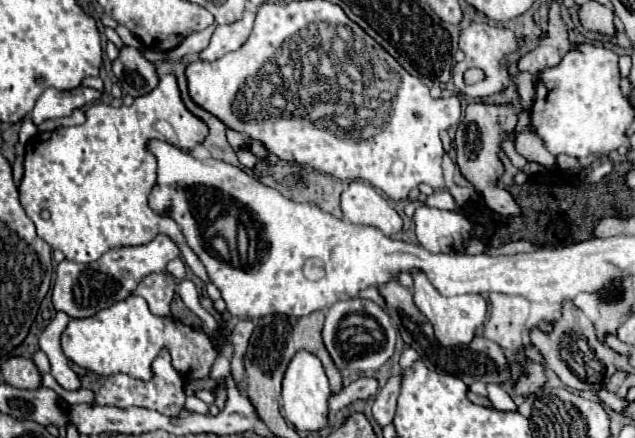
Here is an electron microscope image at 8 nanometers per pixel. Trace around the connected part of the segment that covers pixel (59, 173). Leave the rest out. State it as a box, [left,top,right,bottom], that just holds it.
[20,74,210,284]

